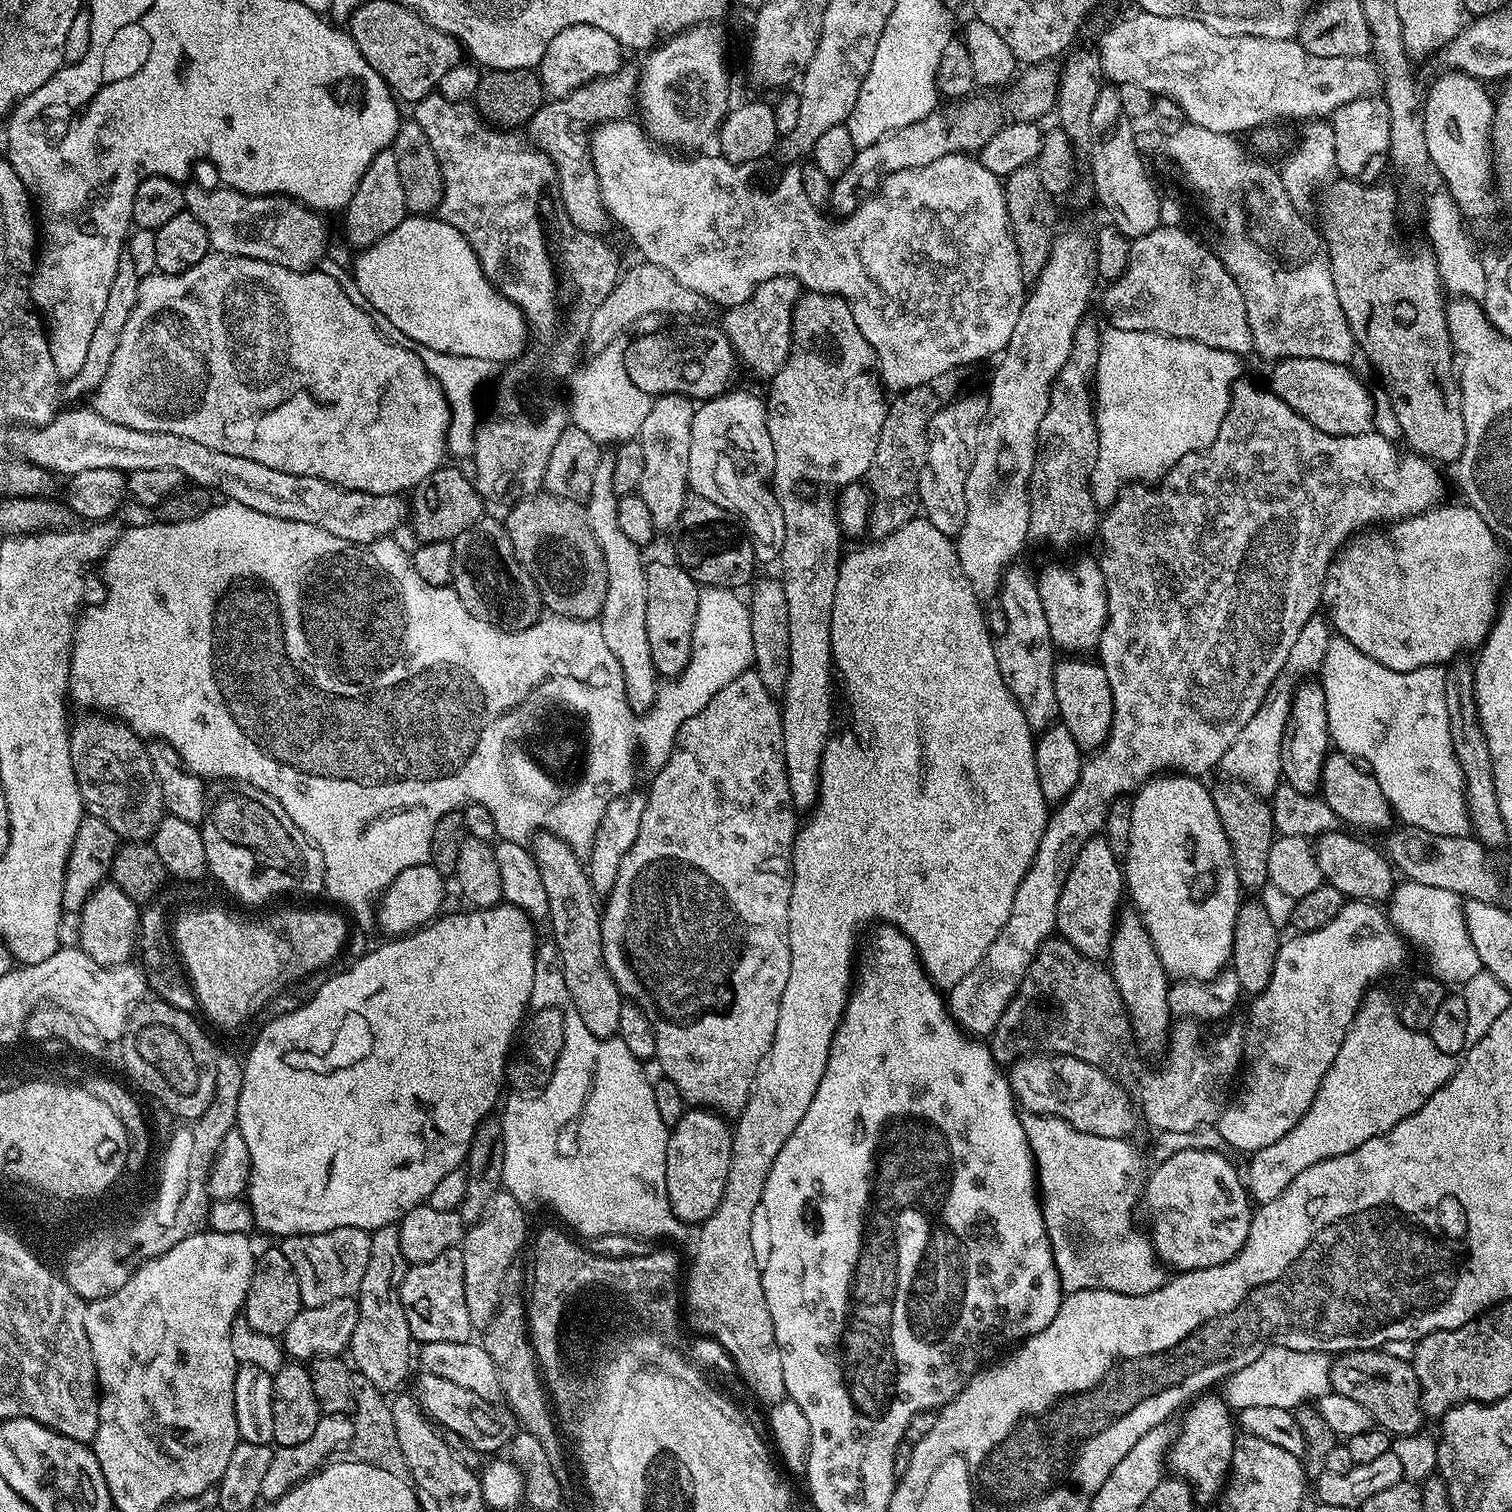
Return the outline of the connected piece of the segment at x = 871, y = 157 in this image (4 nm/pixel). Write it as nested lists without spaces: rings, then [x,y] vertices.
[[[973,94],[959,102],[949,103],[952,105],[945,112],[937,110],[926,114],[926,118],[918,118],[918,122],[910,122],[910,126],[898,126],[898,130],[890,130],[886,134],[882,134],[882,138],[878,138],[878,142],[870,142],[870,146],[857,148],[854,162],[850,162],[850,170],[846,170],[846,174],[842,174],[837,180],[832,181],[830,208],[840,212],[839,214],[856,211],[862,203],[862,198],[873,195],[879,189],[884,177],[889,176],[891,172],[917,168],[918,166],[930,166],[930,162],[942,158],[945,154],[954,154],[955,152],[979,153],[980,148],[986,146],[986,142],[990,142],[990,138],[994,138],[994,134],[1002,126],[1002,120],[996,117],[996,104],[988,97],[991,95],[980,95],[984,96]]]

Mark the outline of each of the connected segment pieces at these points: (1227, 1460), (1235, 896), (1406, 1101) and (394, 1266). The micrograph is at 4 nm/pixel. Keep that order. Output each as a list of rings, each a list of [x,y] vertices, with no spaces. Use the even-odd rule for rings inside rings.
[[[1201,1394],[1191,1401],[1183,1409],[1182,1427],[1177,1438],[1172,1443],[1172,1447],[1167,1452],[1166,1464],[1170,1469],[1173,1468],[1175,1475],[1185,1480],[1187,1484],[1192,1485],[1196,1494],[1196,1503],[1201,1506],[1207,1506],[1208,1503],[1215,1501],[1221,1495],[1226,1481],[1230,1475],[1232,1466],[1232,1455],[1236,1445],[1238,1435],[1237,1427],[1234,1425],[1234,1416],[1230,1411],[1228,1403],[1225,1402],[1223,1395],[1208,1396],[1212,1394]]]
[[[1161,774],[1147,780],[1141,788],[1136,789],[1131,797],[1130,803],[1132,813],[1130,814],[1130,846],[1127,856],[1122,860],[1122,871],[1127,895],[1132,895],[1134,910],[1142,918],[1146,926],[1146,934],[1150,934],[1150,942],[1154,942],[1154,950],[1158,950],[1158,958],[1162,966],[1168,971],[1169,977],[1176,980],[1209,980],[1214,978],[1222,969],[1229,967],[1232,958],[1232,947],[1234,946],[1234,922],[1242,903],[1242,889],[1240,879],[1234,866],[1232,847],[1222,830],[1222,822],[1218,818],[1218,810],[1214,810],[1211,791],[1203,788],[1201,781],[1195,776],[1183,774]]]
[[[1376,991],[1364,993],[1364,1001],[1356,1012],[1354,1022],[1348,1027],[1346,1038],[1338,1050],[1338,1058],[1334,1058],[1330,1070],[1326,1070],[1326,1078],[1322,1078],[1314,1094],[1314,1102],[1310,1102],[1310,1110],[1302,1114],[1298,1126],[1294,1126],[1290,1134],[1282,1134],[1278,1142],[1251,1153],[1248,1176],[1246,1172],[1246,1187],[1253,1201],[1265,1204],[1278,1198],[1288,1189],[1290,1182],[1294,1182],[1294,1178],[1298,1178],[1298,1174],[1306,1170],[1306,1166],[1314,1166],[1314,1162],[1341,1156],[1362,1146],[1362,1142],[1370,1138],[1386,1134],[1394,1126],[1398,1126],[1402,1118],[1418,1111],[1452,1076],[1453,1057],[1444,1056],[1442,1050],[1434,1046],[1427,1032],[1415,1032],[1402,1026],[1393,997],[1391,1000],[1386,993]]]
[[[387,1224],[370,1232],[370,1262],[366,1262],[366,1274],[362,1274],[360,1289],[354,1297],[358,1310],[358,1322],[350,1345],[351,1363],[379,1392],[395,1393],[404,1384],[412,1364],[414,1368],[414,1341],[410,1326],[406,1326],[406,1314],[402,1310],[400,1287],[410,1265],[404,1259],[398,1242],[398,1227]]]

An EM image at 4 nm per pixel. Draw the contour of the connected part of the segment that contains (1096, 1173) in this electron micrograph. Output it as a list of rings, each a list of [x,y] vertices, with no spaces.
[[[1031,1114],[1023,1117],[1024,1133],[1028,1139],[1028,1145],[1032,1151],[1032,1159],[1036,1162],[1036,1182],[1038,1185],[1038,1195],[1040,1197],[1040,1209],[1042,1218],[1046,1226],[1046,1234],[1050,1238],[1050,1250],[1054,1254],[1054,1266],[1058,1270],[1060,1279],[1060,1289],[1064,1293],[1077,1292],[1078,1290],[1114,1290],[1118,1294],[1150,1294],[1154,1290],[1161,1288],[1166,1283],[1165,1265],[1160,1263],[1156,1256],[1156,1251],[1152,1249],[1151,1239],[1147,1235],[1140,1233],[1140,1228],[1136,1225],[1136,1220],[1132,1217],[1132,1211],[1138,1208],[1142,1200],[1142,1189],[1146,1179],[1144,1160],[1128,1145],[1127,1139],[1102,1138],[1098,1134],[1086,1134],[1074,1126],[1070,1126],[1065,1120],[1060,1120],[1057,1116],[1034,1116]]]

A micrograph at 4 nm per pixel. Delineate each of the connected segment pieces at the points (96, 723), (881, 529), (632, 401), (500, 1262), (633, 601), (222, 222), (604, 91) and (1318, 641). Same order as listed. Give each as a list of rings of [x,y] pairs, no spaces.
[[[84,714],[80,721],[71,725],[68,733],[70,758],[78,782],[80,797],[85,813],[94,818],[102,818],[110,830],[114,830],[121,841],[151,841],[158,830],[158,822],[164,819],[162,790],[158,790],[158,778],[154,778],[154,766],[145,741],[137,736],[126,724],[107,714]]]
[[[959,371],[940,374],[928,382],[922,382],[908,391],[901,391],[888,405],[888,413],[882,422],[882,434],[878,434],[878,450],[874,450],[874,462],[866,477],[872,493],[872,509],[868,519],[867,535],[872,540],[881,540],[894,530],[917,519],[920,506],[920,471],[928,453],[928,423],[938,410],[952,403],[961,395]]]
[[[621,339],[615,340],[605,349],[593,353],[588,362],[577,367],[569,377],[567,386],[567,408],[571,423],[589,434],[602,446],[608,443],[621,443],[635,439],[650,412],[653,399],[645,391],[638,389],[630,380],[626,371],[625,350],[627,343]]]
[[[501,1190],[492,1197],[484,1217],[464,1233],[464,1289],[466,1310],[473,1329],[487,1328],[494,1318],[496,1307],[500,1305],[500,1291],[506,1274],[528,1236],[528,1220],[524,1216],[527,1216],[526,1209],[510,1193]]]
[[[601,455],[598,462],[598,471],[594,474],[594,486],[590,490],[586,501],[586,515],[588,525],[598,538],[598,546],[602,546],[602,558],[606,558],[606,574],[608,575],[608,585],[606,586],[606,602],[602,606],[598,617],[598,623],[602,630],[602,638],[606,638],[606,646],[610,646],[610,654],[618,658],[622,666],[624,675],[624,693],[628,699],[628,706],[633,713],[643,714],[652,707],[656,700],[656,689],[658,687],[658,673],[654,662],[650,658],[650,638],[646,638],[646,560],[643,560],[642,550],[626,534],[622,534],[622,529],[618,527],[618,502],[620,497],[612,489],[614,486],[614,455]]]
[[[200,184],[183,185],[185,209],[206,226],[209,245],[215,251],[286,266],[295,272],[319,265],[316,263],[328,248],[328,228],[319,211],[286,196],[247,196],[233,188],[215,187],[207,192]]]
[[[621,63],[621,66],[612,76],[603,76],[597,80],[591,80],[589,84],[582,85],[578,90],[574,90],[568,96],[557,96],[549,99],[530,118],[526,125],[527,135],[531,143],[540,151],[545,152],[552,164],[556,167],[556,179],[560,182],[560,191],[562,193],[562,203],[570,222],[578,226],[583,232],[593,234],[604,234],[610,225],[608,211],[604,209],[602,194],[600,193],[600,179],[596,177],[596,171],[592,165],[592,146],[590,143],[590,129],[597,124],[604,124],[607,120],[626,120],[633,115],[637,107],[638,100],[638,68],[634,63]]]
[[[1317,614],[1302,626],[1298,633],[1298,639],[1290,650],[1284,663],[1284,669],[1276,675],[1276,681],[1270,686],[1266,698],[1262,698],[1262,706],[1258,706],[1258,714],[1242,726],[1238,738],[1226,750],[1226,754],[1220,759],[1219,771],[1224,771],[1225,777],[1240,780],[1243,784],[1249,784],[1259,796],[1270,798],[1280,787],[1282,777],[1282,734],[1286,730],[1286,722],[1290,718],[1292,709],[1292,696],[1297,690],[1301,680],[1312,678],[1320,671],[1320,664],[1324,661],[1326,646],[1334,639],[1333,629],[1329,621],[1323,615]]]

